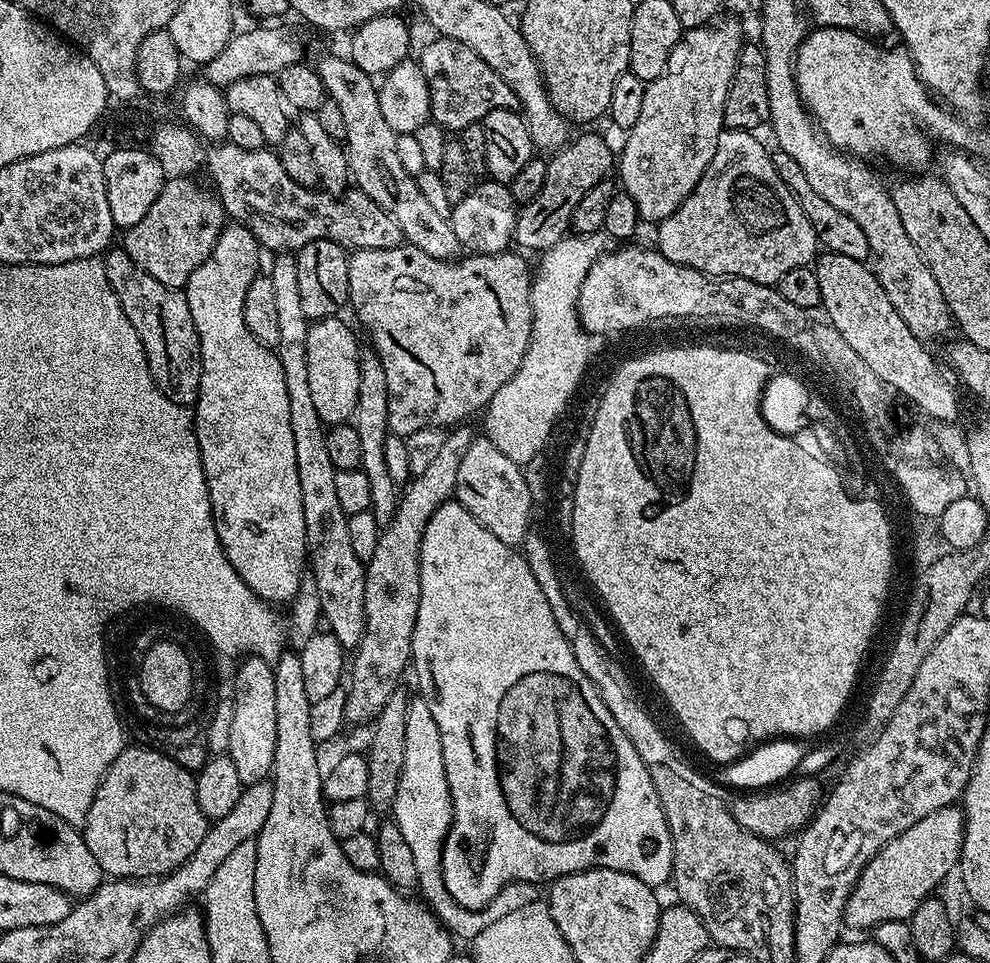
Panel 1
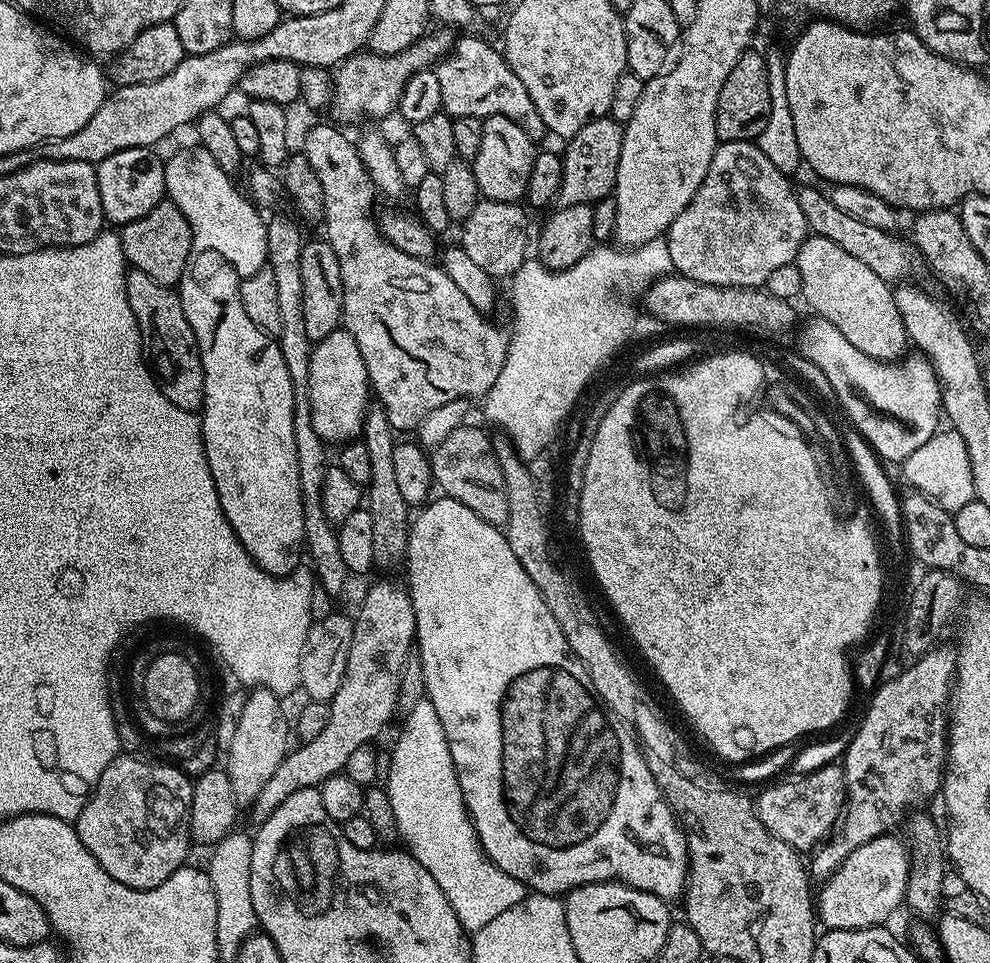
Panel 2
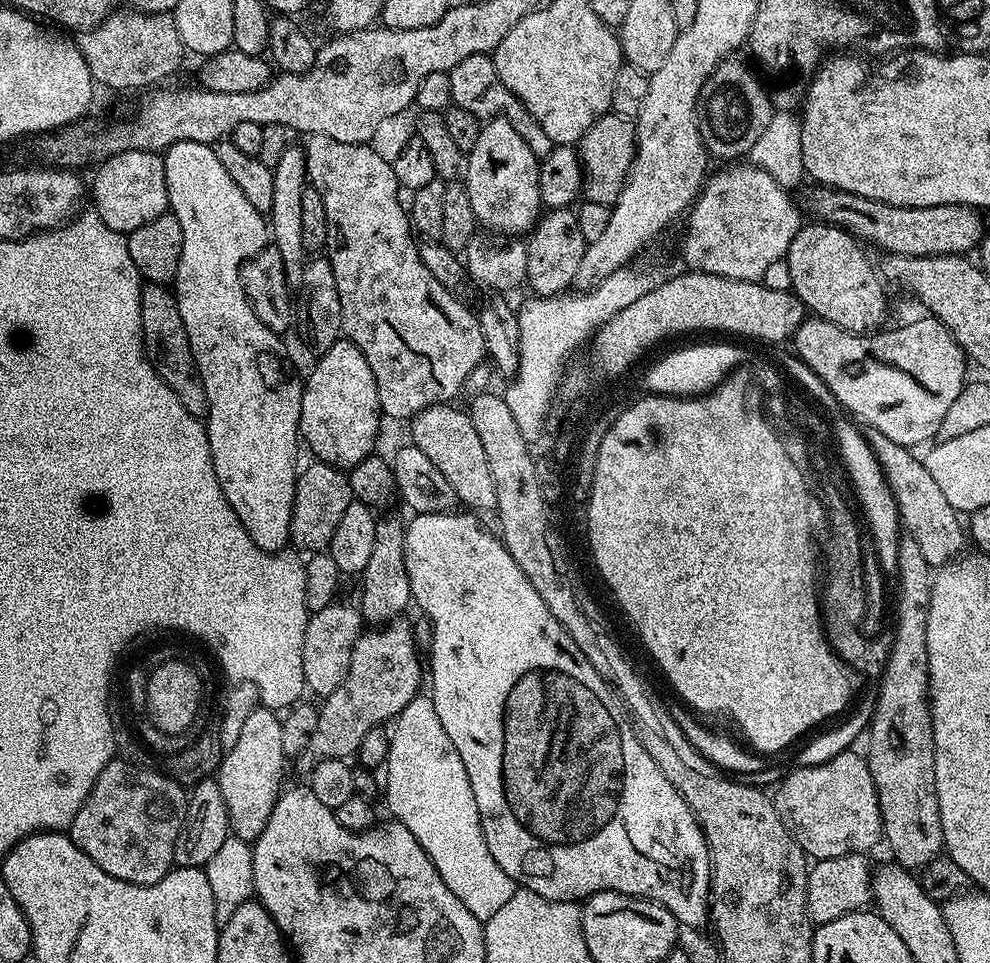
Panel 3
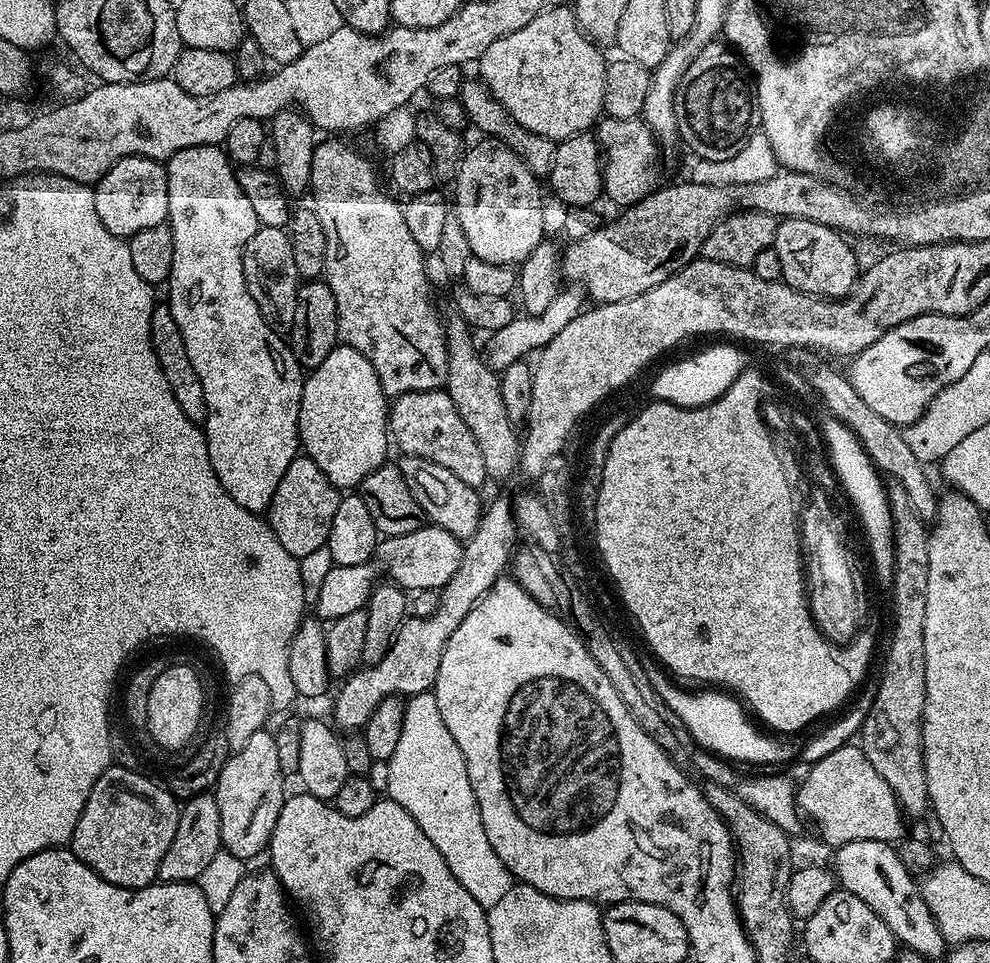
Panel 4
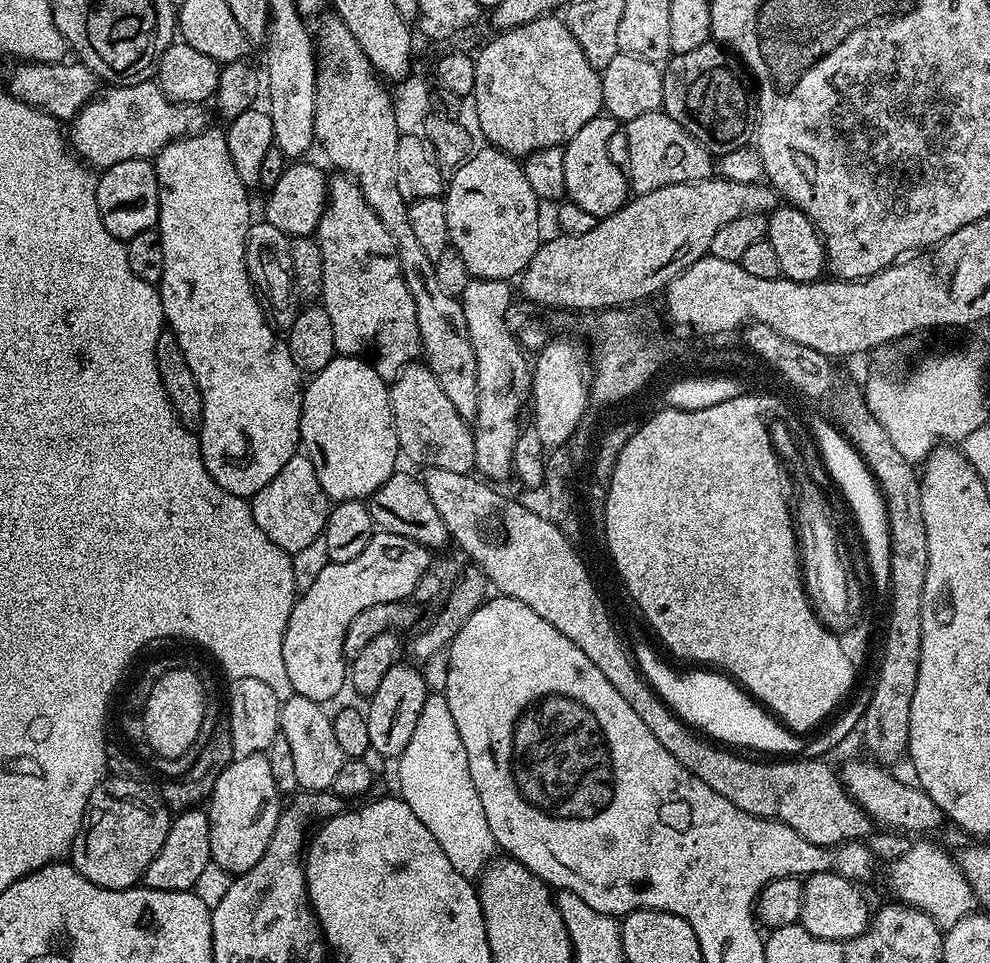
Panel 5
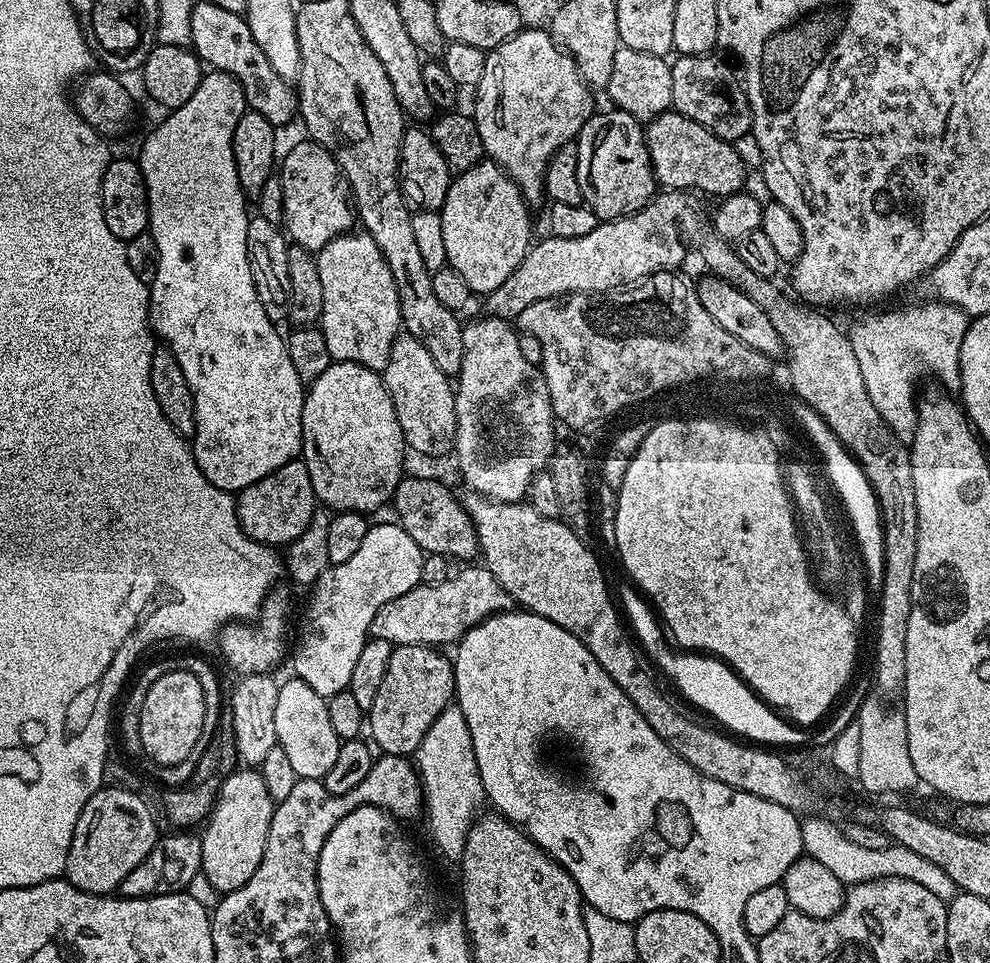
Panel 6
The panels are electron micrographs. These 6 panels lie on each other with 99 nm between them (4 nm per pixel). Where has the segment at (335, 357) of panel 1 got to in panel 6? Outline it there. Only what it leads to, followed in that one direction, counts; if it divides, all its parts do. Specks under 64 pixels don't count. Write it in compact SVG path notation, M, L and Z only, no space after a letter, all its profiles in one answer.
M333 362L329 368L322 370L322 374L318 374L314 383L307 385L302 406L302 438L302 459L306 470L310 470L316 499L325 509L372 514L375 508L391 501L405 475L406 445L402 426L398 426L398 414L394 414L394 402L381 373L371 372L361 364Z

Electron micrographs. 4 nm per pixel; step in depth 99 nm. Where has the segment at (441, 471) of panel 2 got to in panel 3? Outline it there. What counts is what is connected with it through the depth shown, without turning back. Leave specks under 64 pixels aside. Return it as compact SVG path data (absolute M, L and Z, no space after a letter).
M451 403L435 404L412 417L411 443L415 444L418 450L422 450L422 454L426 454L426 458L430 458L430 462L434 462L438 470L442 470L446 482L454 486L457 501L465 509L495 509L496 491L490 478L490 466L486 463L486 454L482 451L482 442L478 439L478 430L474 430L474 422L463 407L461 409L452 407L456 406Z

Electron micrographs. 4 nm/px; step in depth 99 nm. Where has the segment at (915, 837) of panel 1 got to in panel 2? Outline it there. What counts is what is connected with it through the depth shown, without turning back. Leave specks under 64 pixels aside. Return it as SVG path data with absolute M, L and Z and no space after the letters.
M896 834L879 836L869 844L858 846L818 888L814 908L819 923L828 930L854 930L875 928L888 922L884 920L890 919L892 911L904 904L911 865L910 849Z

